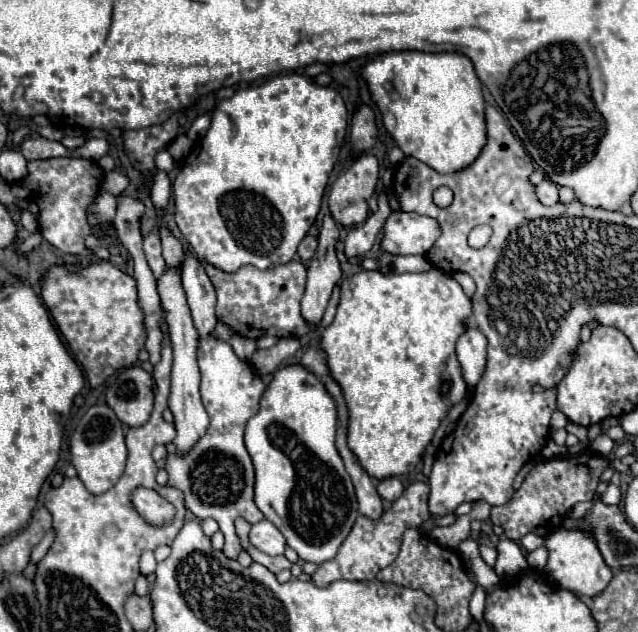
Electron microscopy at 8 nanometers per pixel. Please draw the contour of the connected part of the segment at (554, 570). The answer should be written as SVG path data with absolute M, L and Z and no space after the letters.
M556 529L552 535L544 539L544 547L548 549L550 557L544 567L544 571L550 575L552 581L556 581L558 587L568 589L576 595L588 595L594 597L596 593L604 591L604 587L612 579L610 567L604 563L600 549L596 547L596 539L592 539L590 531L580 531L580 529Z

